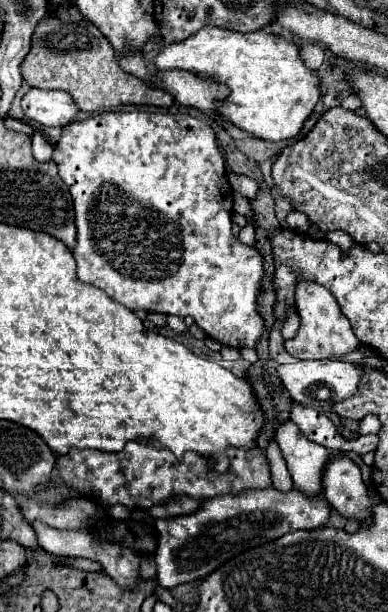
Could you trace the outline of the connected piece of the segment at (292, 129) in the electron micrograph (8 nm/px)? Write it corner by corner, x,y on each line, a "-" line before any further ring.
203,28
183,42
165,46
155,56
153,66
159,66
159,70
179,68
199,78
227,84
231,94
219,108
223,118
255,138
269,142
295,138
321,98
319,80
303,64
299,46
265,30
241,34
225,28

